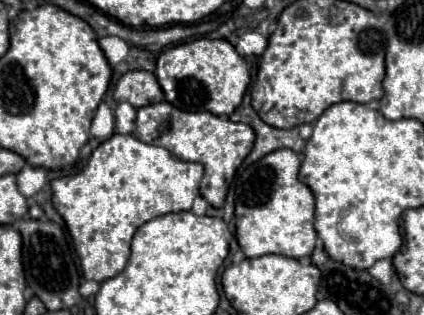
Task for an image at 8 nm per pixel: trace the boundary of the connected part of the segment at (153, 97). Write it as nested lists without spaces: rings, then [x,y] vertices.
[[[133,70],[133,72],[123,74],[121,80],[117,82],[115,100],[129,102],[133,108],[143,108],[149,104],[163,102],[165,96],[153,72]]]

